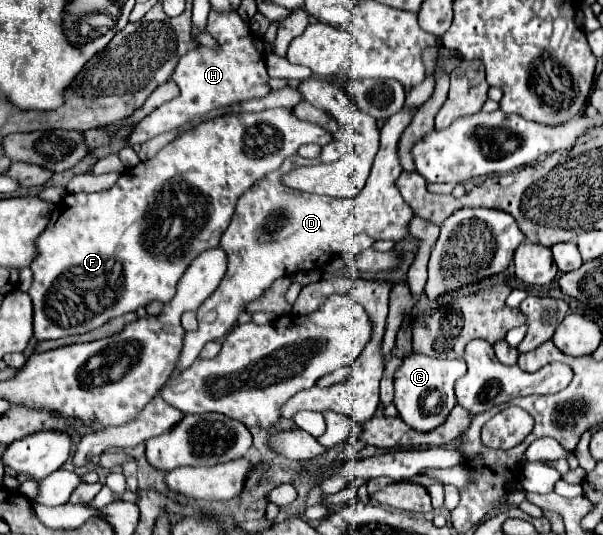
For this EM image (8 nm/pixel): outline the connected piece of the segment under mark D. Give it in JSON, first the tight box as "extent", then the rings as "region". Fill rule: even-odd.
{"extent":[175,110,413,372],"region":[[[401,110],[385,122],[385,126],[381,128],[379,152],[375,156],[369,180],[363,192],[354,198],[338,199],[305,194],[283,186],[279,182],[281,174],[291,172],[299,166],[313,164],[313,160],[305,160],[299,154],[287,158],[277,172],[263,176],[257,184],[253,184],[253,188],[241,194],[233,220],[221,236],[221,244],[229,256],[229,270],[219,288],[201,304],[201,308],[197,308],[199,328],[195,332],[185,332],[183,350],[175,368],[177,372],[183,372],[195,362],[205,342],[221,340],[237,324],[237,318],[243,312],[243,304],[261,296],[277,278],[317,270],[325,262],[329,262],[343,248],[345,234],[363,233],[375,241],[395,242],[407,236],[407,224],[413,218],[413,210],[401,198],[395,180],[403,170],[397,156],[397,142],[401,138],[401,132],[409,126],[411,118],[413,112]]]}

